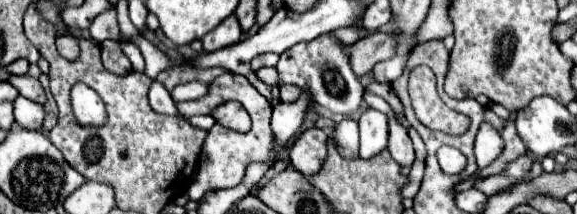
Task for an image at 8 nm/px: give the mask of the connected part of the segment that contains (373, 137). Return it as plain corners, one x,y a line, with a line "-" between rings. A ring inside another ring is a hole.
367,109
359,119
361,133
361,159
371,159
373,155
387,149
389,141
389,121
381,111

